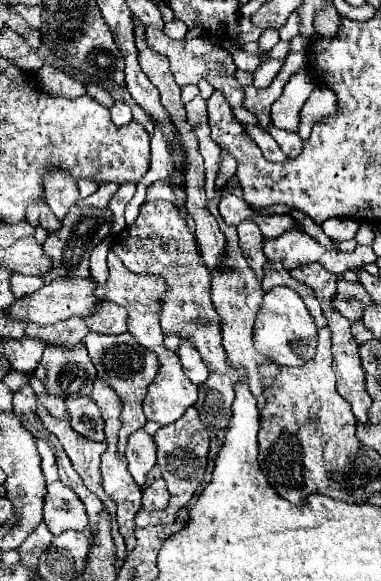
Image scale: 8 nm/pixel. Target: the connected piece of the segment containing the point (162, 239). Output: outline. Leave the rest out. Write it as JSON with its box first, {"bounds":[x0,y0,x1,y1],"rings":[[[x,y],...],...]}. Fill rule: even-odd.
{"bounds":[112,200,234,374],"rings":[[[168,200],[144,202],[140,206],[136,222],[132,226],[126,226],[120,236],[116,236],[116,240],[118,242],[114,242],[112,252],[130,272],[164,278],[166,292],[160,306],[162,332],[170,334],[170,330],[176,330],[176,336],[192,340],[210,372],[234,374],[226,364],[226,352],[222,346],[222,324],[212,304],[212,276],[200,260],[186,212]]]}

